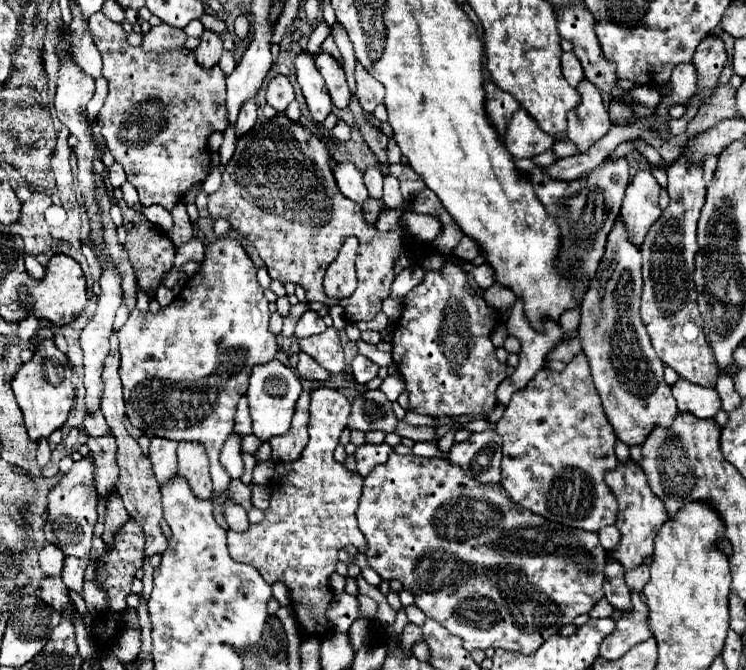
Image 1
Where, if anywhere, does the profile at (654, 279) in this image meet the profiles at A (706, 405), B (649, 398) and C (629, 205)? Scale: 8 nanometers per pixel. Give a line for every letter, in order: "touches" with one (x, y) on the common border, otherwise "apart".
A: touches (696, 383)
B: touches (639, 311)
C: touches (651, 227)

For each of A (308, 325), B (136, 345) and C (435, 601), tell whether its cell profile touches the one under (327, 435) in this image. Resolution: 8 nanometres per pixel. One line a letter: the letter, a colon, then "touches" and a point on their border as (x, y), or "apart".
A: apart
B: touches (240, 531)
C: touches (356, 517)

